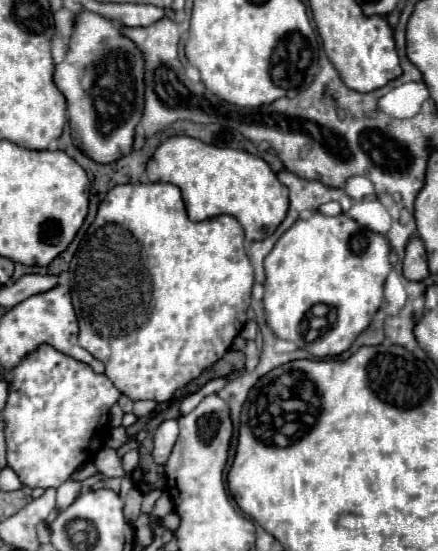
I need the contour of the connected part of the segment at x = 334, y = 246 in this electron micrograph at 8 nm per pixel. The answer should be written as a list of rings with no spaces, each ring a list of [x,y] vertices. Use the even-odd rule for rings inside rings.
[[[313,213],[309,219],[297,219],[275,243],[271,253],[265,257],[265,295],[263,295],[263,305],[265,305],[265,319],[267,325],[273,329],[273,333],[279,339],[289,339],[297,345],[303,345],[299,349],[305,349],[313,353],[315,357],[321,357],[321,339],[325,337],[325,351],[323,357],[333,357],[351,347],[355,337],[371,323],[373,315],[383,303],[383,283],[391,271],[389,265],[389,243],[385,237],[379,233],[369,233],[361,229],[351,217],[345,213],[337,217],[327,217],[321,213]],[[315,303],[325,303],[329,307],[335,307],[335,321],[327,325],[327,329],[317,331],[315,339],[307,339],[299,323],[303,323],[305,313],[315,305]]]

